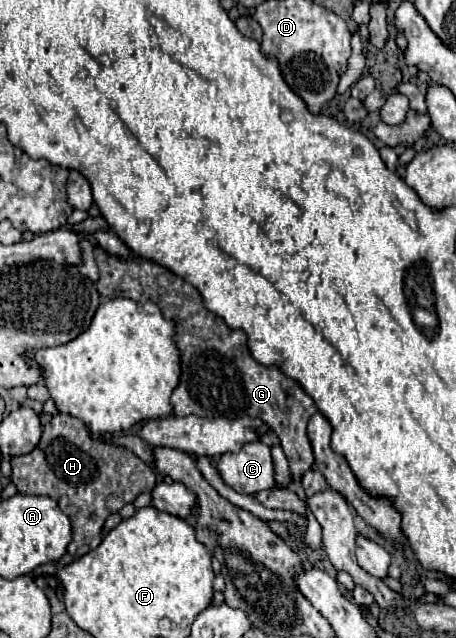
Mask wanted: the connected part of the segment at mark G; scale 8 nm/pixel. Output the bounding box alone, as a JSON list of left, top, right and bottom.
[95,248,317,482]

